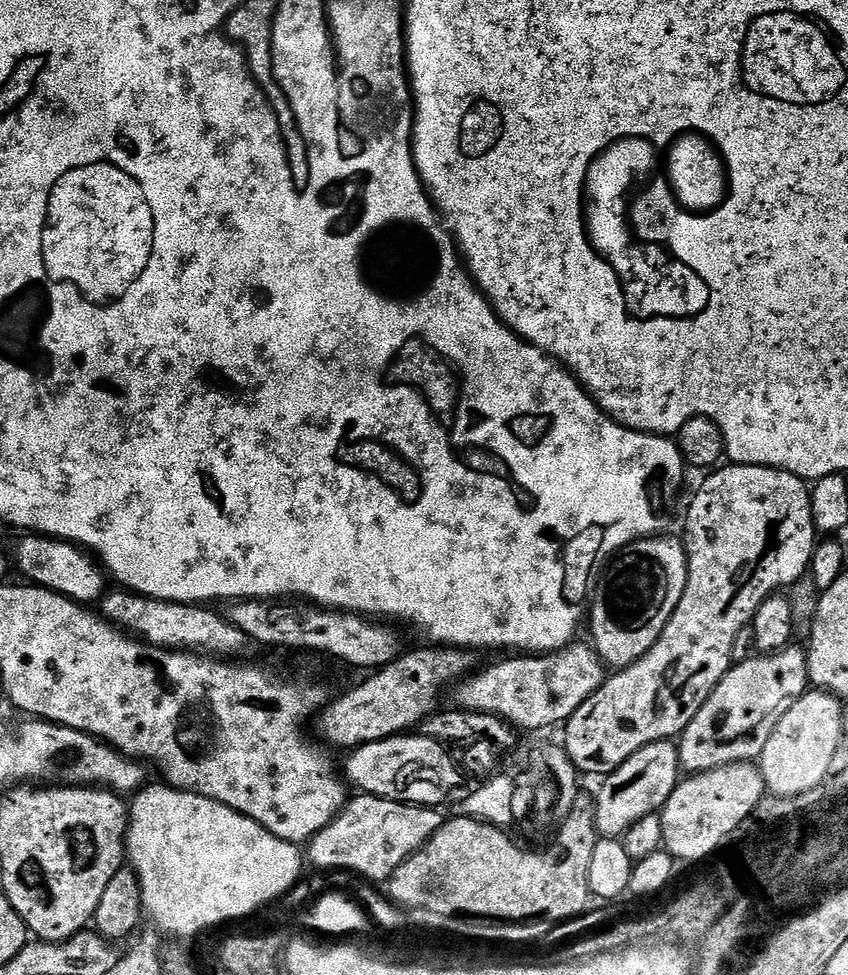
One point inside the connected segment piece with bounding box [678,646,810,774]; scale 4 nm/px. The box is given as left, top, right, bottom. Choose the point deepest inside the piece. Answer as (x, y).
(735, 723)

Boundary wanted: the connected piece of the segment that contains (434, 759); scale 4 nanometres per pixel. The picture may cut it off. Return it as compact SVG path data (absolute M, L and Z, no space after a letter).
M397 734L349 751L342 772L347 783L353 789L360 788L356 790L364 794L403 804L444 806L440 804L446 803L459 790L462 775L447 750L440 741L421 734Z

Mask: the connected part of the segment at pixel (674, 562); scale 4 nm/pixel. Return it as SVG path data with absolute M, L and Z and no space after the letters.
M657 534L633 540L607 561L606 567L595 581L594 591L590 596L590 624L592 620L590 643L600 655L600 661L605 669L623 670L642 659L654 646L654 642L658 642L666 622L670 622L678 602L682 602L688 577L688 556L684 552L683 539L676 537L675 540L668 535Z

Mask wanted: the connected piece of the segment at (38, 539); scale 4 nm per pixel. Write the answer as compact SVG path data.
M24 534L13 548L10 556L14 568L37 588L49 588L60 596L68 596L77 604L92 606L103 597L106 585L100 581L102 568L95 555L66 540L57 540L43 534Z

